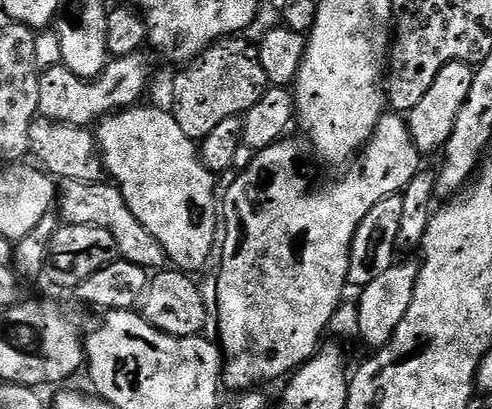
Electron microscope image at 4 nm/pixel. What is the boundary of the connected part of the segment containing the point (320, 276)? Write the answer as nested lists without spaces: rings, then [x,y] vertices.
[[[386,114],[380,119],[362,151],[343,169],[344,177],[325,192],[320,188],[308,192],[308,180],[300,169],[300,144],[288,139],[281,138],[255,153],[244,173],[222,196],[223,203],[225,200],[236,207],[236,216],[244,227],[240,248],[228,248],[224,252],[224,265],[216,280],[216,304],[214,300],[214,320],[220,323],[218,343],[226,361],[222,384],[225,389],[232,388],[233,393],[268,386],[264,384],[271,380],[283,381],[316,355],[322,344],[320,335],[329,331],[334,314],[345,299],[352,243],[362,218],[382,198],[403,193],[410,178],[422,171],[421,153],[416,151],[405,117],[400,114]]]

